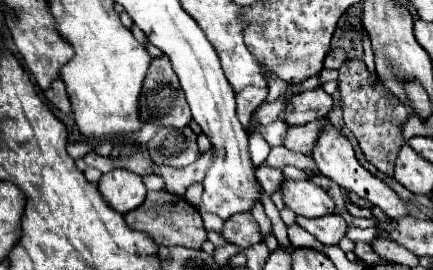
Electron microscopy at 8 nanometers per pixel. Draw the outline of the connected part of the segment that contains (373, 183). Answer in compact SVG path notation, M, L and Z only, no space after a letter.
M327 126L319 140L317 140L317 146L313 150L313 158L315 158L315 164L319 168L319 172L327 178L331 178L335 184L339 184L345 192L351 192L363 200L369 200L373 206L379 206L391 220L397 220L397 218L405 218L409 216L409 210L407 206L403 204L403 200L381 180L377 178L375 174L371 174L369 170L365 170L359 160L355 158L355 152L353 152L353 146L351 142L341 134L339 128L335 126Z

